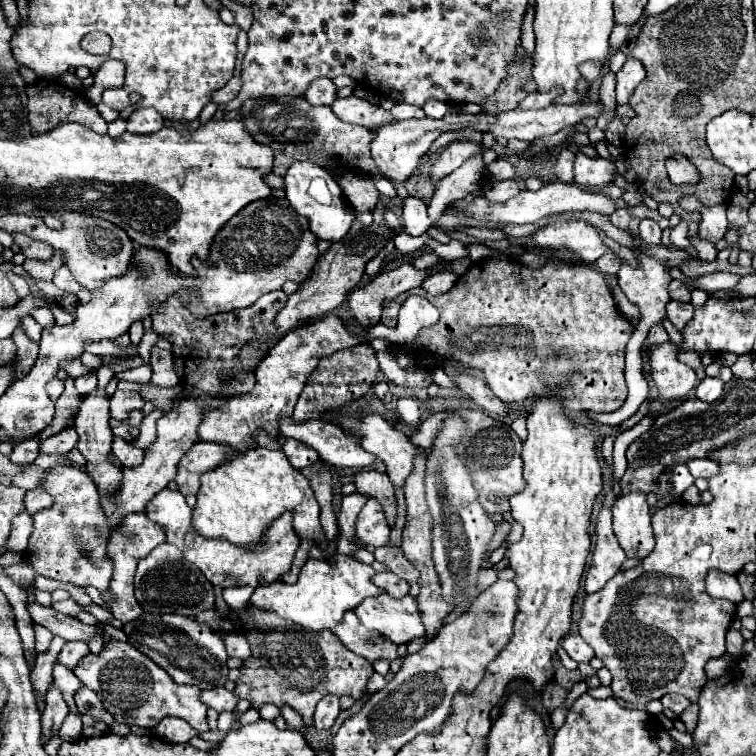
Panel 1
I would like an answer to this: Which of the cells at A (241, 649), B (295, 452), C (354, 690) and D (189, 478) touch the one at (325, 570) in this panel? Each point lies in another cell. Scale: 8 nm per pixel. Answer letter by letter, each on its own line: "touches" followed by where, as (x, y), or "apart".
A: apart
B: apart
C: touches (286, 619)
D: apart

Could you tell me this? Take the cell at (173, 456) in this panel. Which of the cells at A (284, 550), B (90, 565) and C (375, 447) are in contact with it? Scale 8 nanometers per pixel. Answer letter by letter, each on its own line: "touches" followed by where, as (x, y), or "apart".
A: touches (153, 497)
B: touches (102, 508)
C: apart

